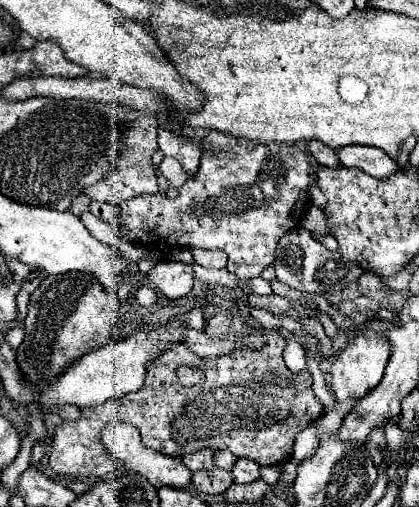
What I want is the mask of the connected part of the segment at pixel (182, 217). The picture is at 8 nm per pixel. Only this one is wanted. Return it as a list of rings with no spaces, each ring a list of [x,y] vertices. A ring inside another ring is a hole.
[[[209,131],[203,139],[203,157],[197,173],[179,189],[179,197],[169,201],[159,195],[139,195],[121,203],[121,237],[127,241],[139,241],[149,251],[161,252],[172,246],[221,249],[229,255],[227,269],[239,281],[239,289],[251,295],[247,281],[259,277],[265,267],[275,259],[275,247],[279,239],[295,229],[303,219],[303,207],[307,203],[307,185],[311,177],[311,157],[293,143],[255,143],[235,139],[219,131]]]

